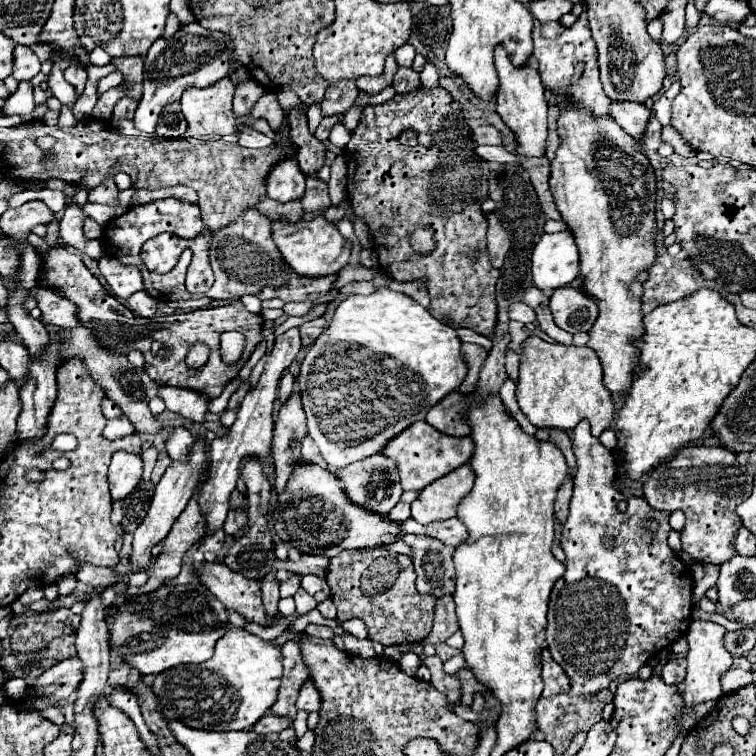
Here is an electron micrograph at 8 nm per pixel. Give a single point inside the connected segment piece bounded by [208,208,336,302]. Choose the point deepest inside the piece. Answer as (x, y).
(245, 261)

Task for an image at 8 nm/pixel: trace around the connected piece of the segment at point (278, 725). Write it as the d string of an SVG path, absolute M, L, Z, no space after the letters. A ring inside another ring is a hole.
M264 714L252 726L252 732L256 732L256 734L270 734L270 732L280 732L280 730L284 730L288 726L290 726L288 718L280 718L280 716L274 716L274 714Z

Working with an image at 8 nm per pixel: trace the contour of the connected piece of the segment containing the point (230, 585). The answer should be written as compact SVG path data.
M206 562L198 572L202 584L226 606L228 612L242 614L248 622L276 626L280 616L268 616L260 598L260 582L248 580L220 562Z

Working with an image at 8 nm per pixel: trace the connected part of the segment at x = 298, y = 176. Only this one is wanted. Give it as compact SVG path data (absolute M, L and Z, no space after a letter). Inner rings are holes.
M280 158L266 176L266 194L278 202L300 198L304 194L304 180L306 176L300 172L296 158Z

